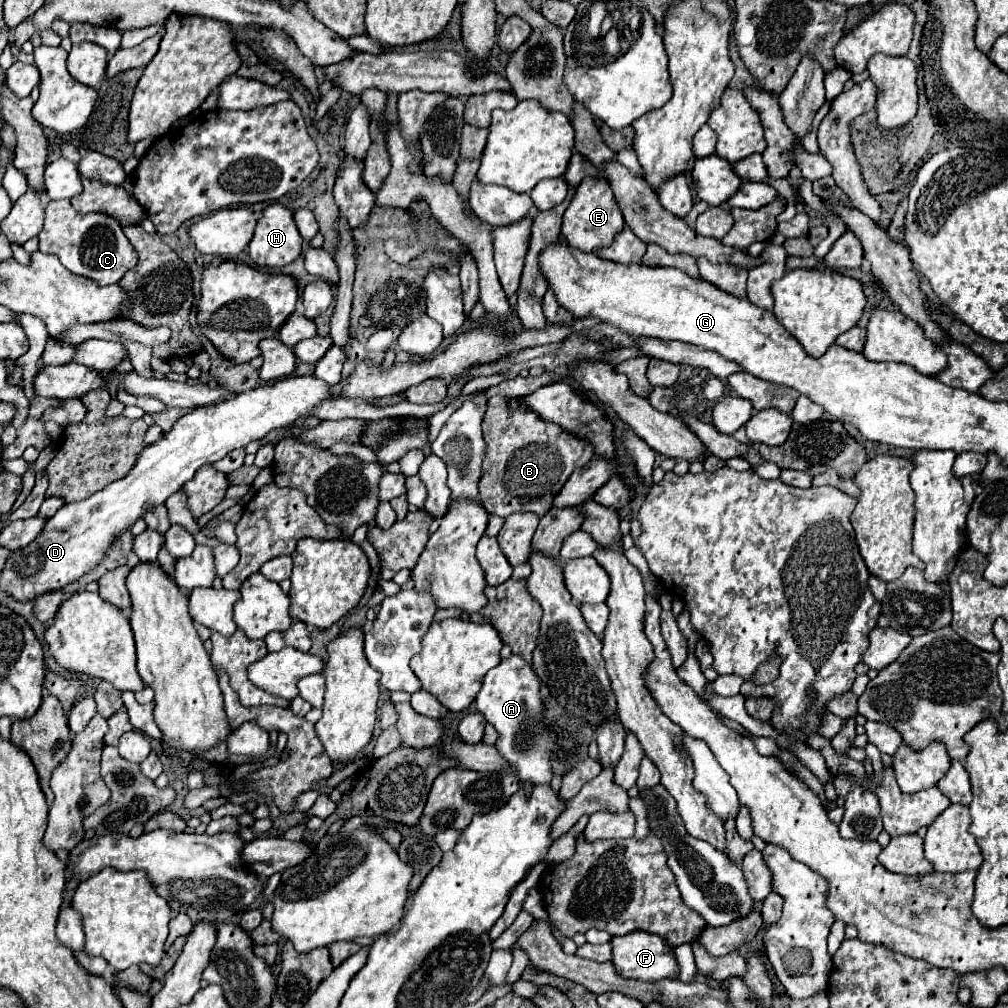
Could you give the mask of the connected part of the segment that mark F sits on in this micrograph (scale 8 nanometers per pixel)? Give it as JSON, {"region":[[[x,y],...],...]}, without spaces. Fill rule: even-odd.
{"region":[[[637,931],[623,937],[613,937],[611,943],[613,943],[613,965],[623,977],[639,979],[639,981],[659,981],[665,977],[673,977],[673,979],[679,977],[679,965],[675,953],[671,955],[671,945],[659,935]]]}

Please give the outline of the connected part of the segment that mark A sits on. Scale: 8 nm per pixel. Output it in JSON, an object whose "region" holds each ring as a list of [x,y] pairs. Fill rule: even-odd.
{"region":[[[511,655],[507,661],[501,661],[493,667],[485,679],[483,687],[475,699],[477,711],[497,729],[499,741],[495,743],[501,755],[509,761],[505,773],[515,773],[521,781],[531,781],[535,785],[549,785],[553,773],[549,773],[549,753],[553,745],[553,735],[543,727],[543,703],[539,695],[539,679],[533,673],[531,665],[517,655]]]}

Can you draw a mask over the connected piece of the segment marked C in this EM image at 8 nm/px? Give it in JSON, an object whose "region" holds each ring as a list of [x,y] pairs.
{"region":[[[49,201],[45,209],[45,227],[39,233],[39,251],[55,253],[61,263],[75,275],[97,281],[99,285],[113,285],[137,265],[137,253],[123,235],[117,219],[105,213],[77,213],[69,201]]]}

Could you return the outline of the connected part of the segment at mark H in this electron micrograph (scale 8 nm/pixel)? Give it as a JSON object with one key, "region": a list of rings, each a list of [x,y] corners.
{"region":[[[281,203],[265,207],[249,243],[249,255],[259,267],[283,267],[301,255],[303,237],[293,221],[293,211]]]}

